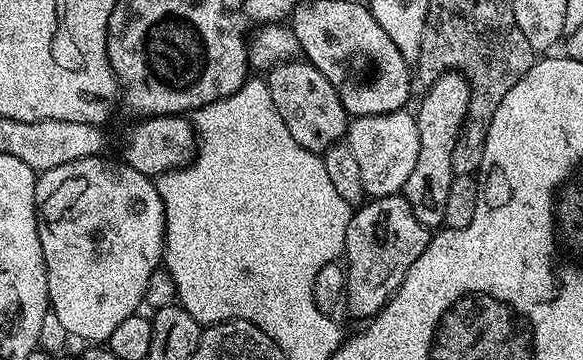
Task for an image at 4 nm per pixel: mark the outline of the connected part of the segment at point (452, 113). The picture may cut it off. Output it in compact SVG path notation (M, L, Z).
M443 73L433 85L427 86L425 93L428 94L421 99L420 110L414 113L418 123L418 163L414 163L414 171L410 171L402 195L410 203L410 211L414 211L414 219L430 231L436 231L446 219L446 198L454 176L450 155L454 155L454 143L458 143L463 134L472 96L460 73Z

